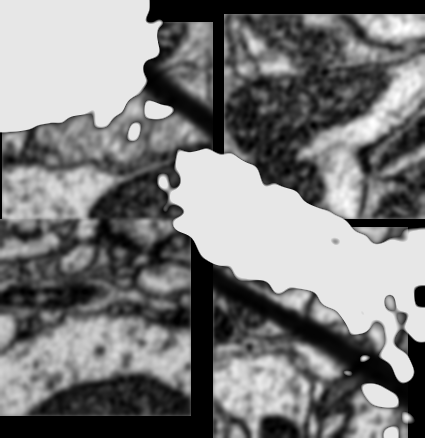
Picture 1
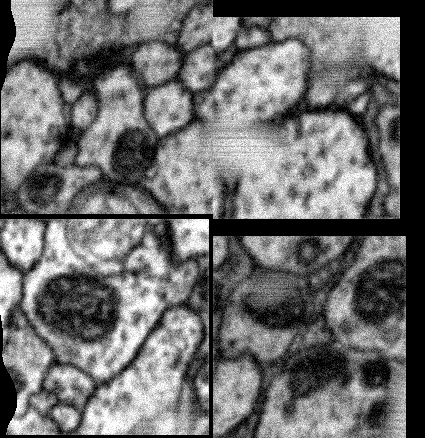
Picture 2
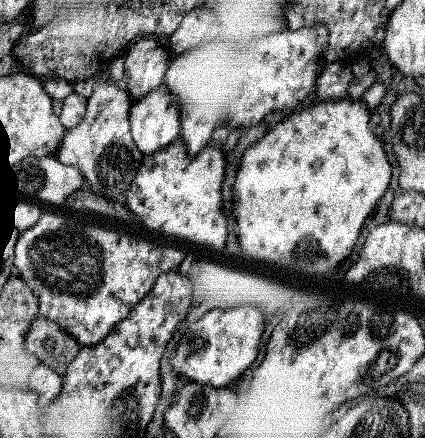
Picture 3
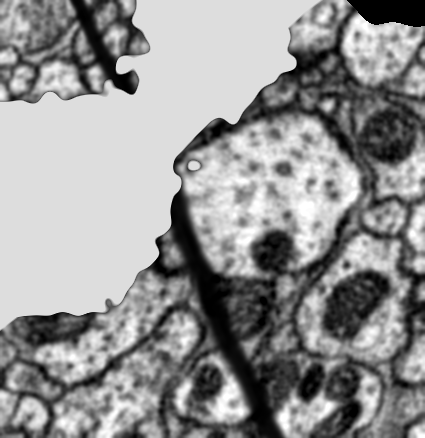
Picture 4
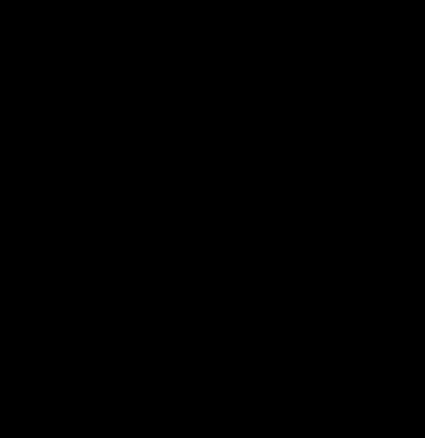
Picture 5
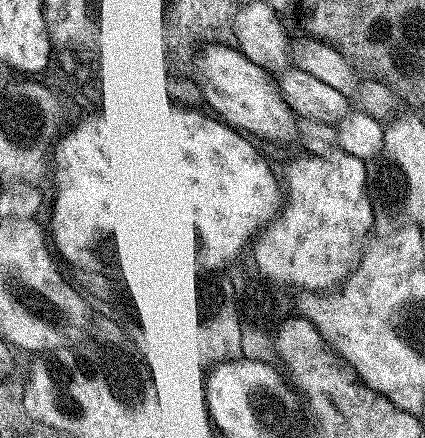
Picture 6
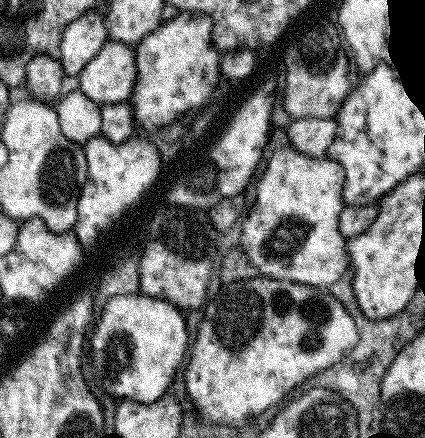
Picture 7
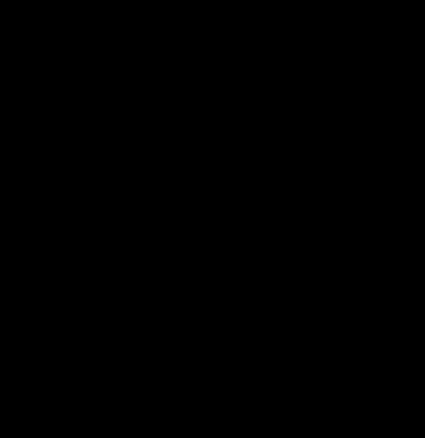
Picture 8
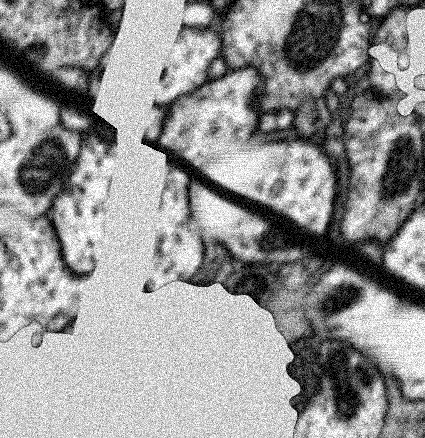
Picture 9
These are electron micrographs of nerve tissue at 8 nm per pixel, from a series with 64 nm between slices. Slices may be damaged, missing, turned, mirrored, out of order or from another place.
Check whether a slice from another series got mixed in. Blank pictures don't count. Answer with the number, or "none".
1

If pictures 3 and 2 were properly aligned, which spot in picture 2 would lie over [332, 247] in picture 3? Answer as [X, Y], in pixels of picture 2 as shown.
[330, 246]

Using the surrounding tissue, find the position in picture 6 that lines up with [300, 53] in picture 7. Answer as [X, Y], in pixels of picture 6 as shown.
[39, 130]

